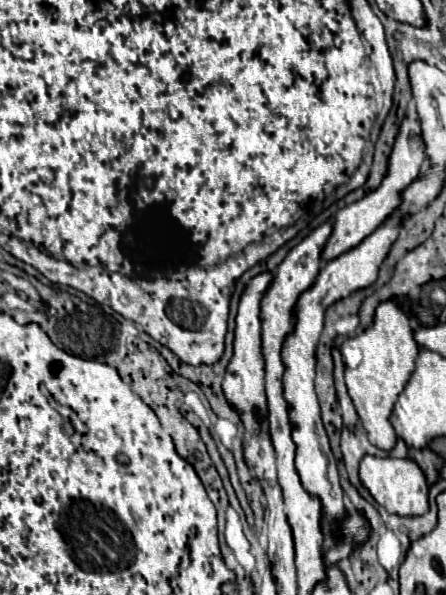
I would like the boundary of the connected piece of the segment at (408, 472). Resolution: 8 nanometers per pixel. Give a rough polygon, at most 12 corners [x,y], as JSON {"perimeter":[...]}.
{"perimeter":[[364,456],[360,480],[390,514],[422,516],[428,482],[412,460]]}

